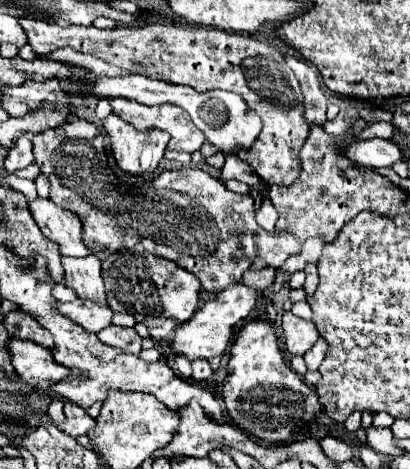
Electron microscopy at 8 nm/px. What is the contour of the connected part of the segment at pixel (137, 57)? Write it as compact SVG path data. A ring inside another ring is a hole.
M29 16L19 18L19 24L23 24L23 30L27 34L27 44L31 46L31 50L35 52L37 58L49 56L57 48L71 46L77 52L97 56L103 62L115 64L115 66L119 66L131 74L139 72L139 74L145 74L145 76L155 78L155 80L193 86L199 92L219 88L219 90L227 90L227 92L235 92L235 94L243 96L245 102L261 116L263 130L261 130L259 138L255 140L255 144L251 146L251 150L241 154L243 156L241 160L247 162L261 176L261 180L269 186L271 184L291 186L295 182L295 178L299 176L299 150L301 150L303 142L307 140L311 126L303 118L303 94L301 94L299 82L297 82L293 70L285 64L285 56L277 48L273 48L271 44L259 42L259 40L249 38L249 36L239 36L239 34L231 34L231 32L217 30L217 28L205 28L205 26L179 28L179 26L151 24L151 26L143 26L143 28L113 28L113 30L99 30L95 26L61 28L57 24L51 24L45 20L35 20Z

